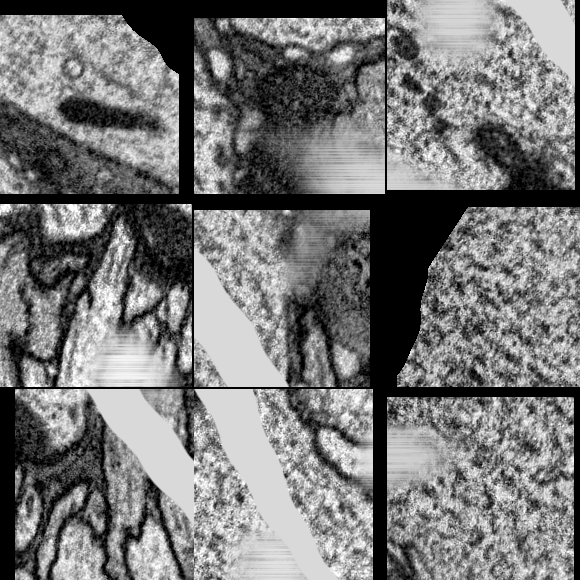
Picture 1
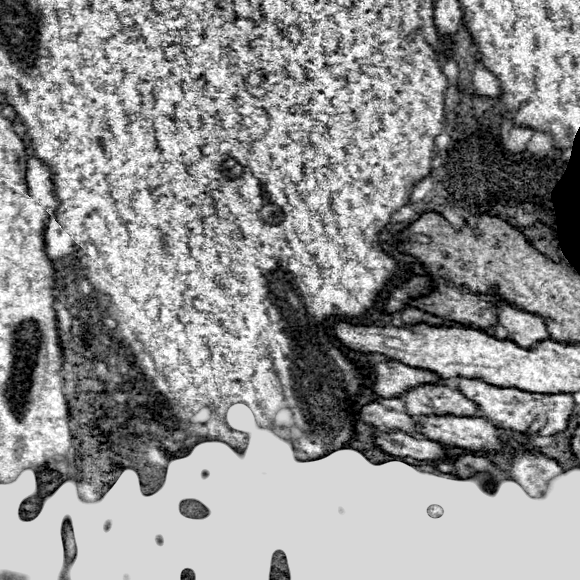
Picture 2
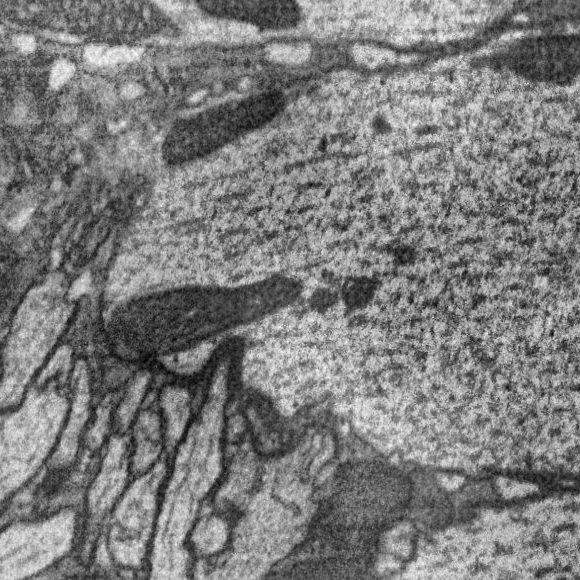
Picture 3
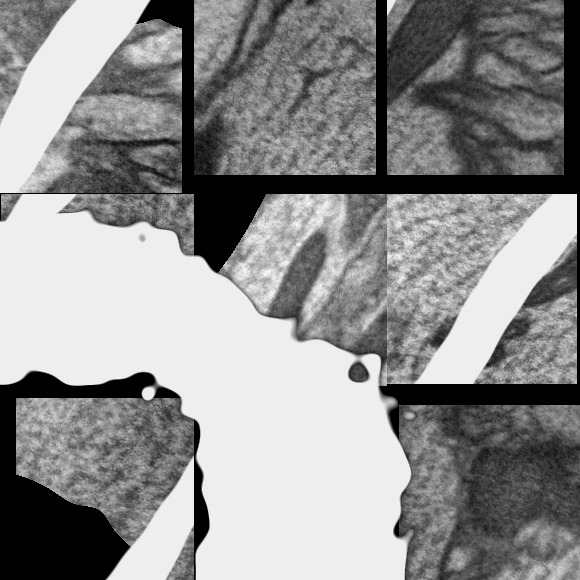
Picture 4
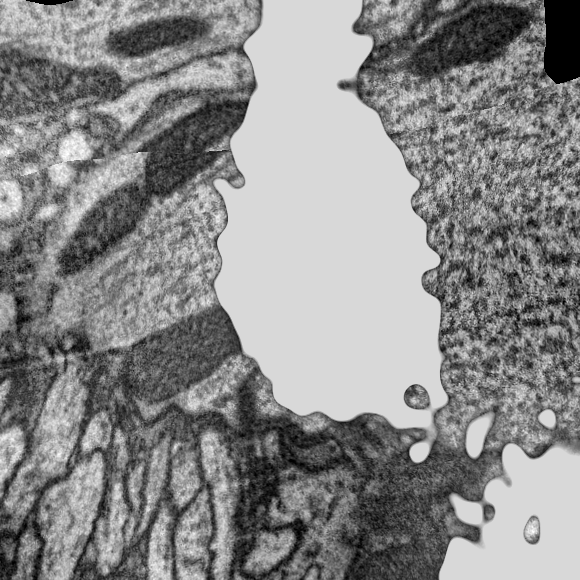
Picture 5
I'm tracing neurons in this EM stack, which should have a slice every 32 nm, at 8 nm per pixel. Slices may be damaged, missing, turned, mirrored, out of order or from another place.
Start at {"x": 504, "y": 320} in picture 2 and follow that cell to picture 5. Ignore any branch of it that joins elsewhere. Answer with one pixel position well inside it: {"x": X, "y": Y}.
{"x": 272, "y": 546}

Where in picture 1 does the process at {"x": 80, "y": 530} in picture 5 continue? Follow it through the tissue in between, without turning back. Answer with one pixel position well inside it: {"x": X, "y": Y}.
{"x": 78, "y": 576}

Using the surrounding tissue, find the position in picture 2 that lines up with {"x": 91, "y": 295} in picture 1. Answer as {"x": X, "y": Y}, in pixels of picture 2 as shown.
{"x": 411, "y": 332}

